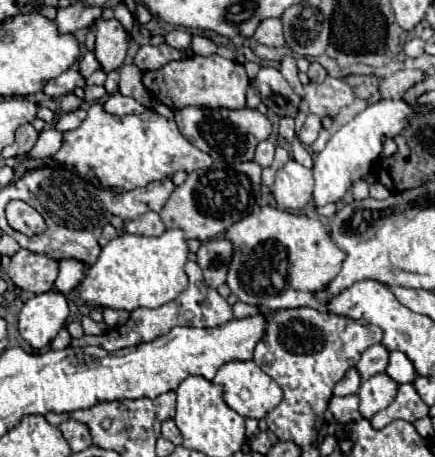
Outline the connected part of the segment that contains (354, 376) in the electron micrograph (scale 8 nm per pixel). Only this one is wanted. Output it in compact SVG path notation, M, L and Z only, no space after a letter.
M351 367L345 377L333 387L333 395L355 395L361 385L361 375L355 367Z

